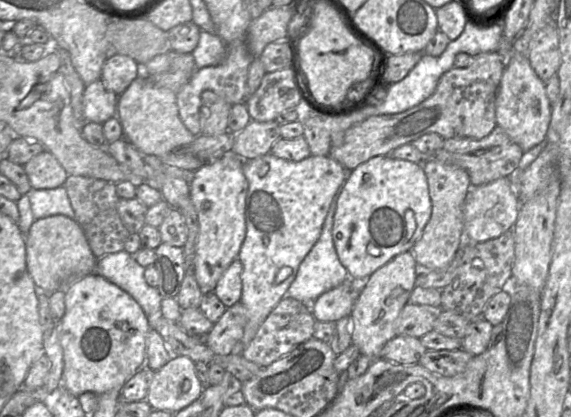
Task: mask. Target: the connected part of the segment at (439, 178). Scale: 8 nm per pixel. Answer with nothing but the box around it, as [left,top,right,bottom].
[411,160,471,271]

